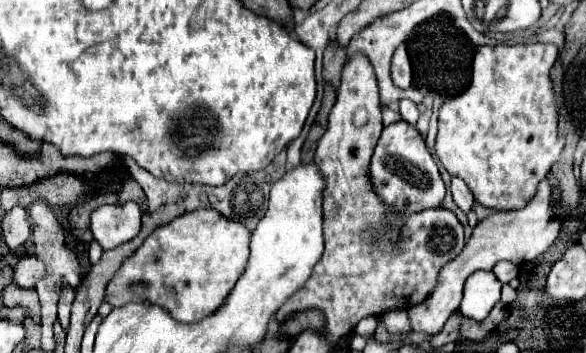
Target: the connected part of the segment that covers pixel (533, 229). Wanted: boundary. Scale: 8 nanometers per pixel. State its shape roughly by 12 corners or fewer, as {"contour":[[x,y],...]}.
{"contour":[[550,182],[524,208],[478,222],[440,270],[408,310],[430,336],[460,306],[466,278],[500,260],[530,262],[560,232]]}

